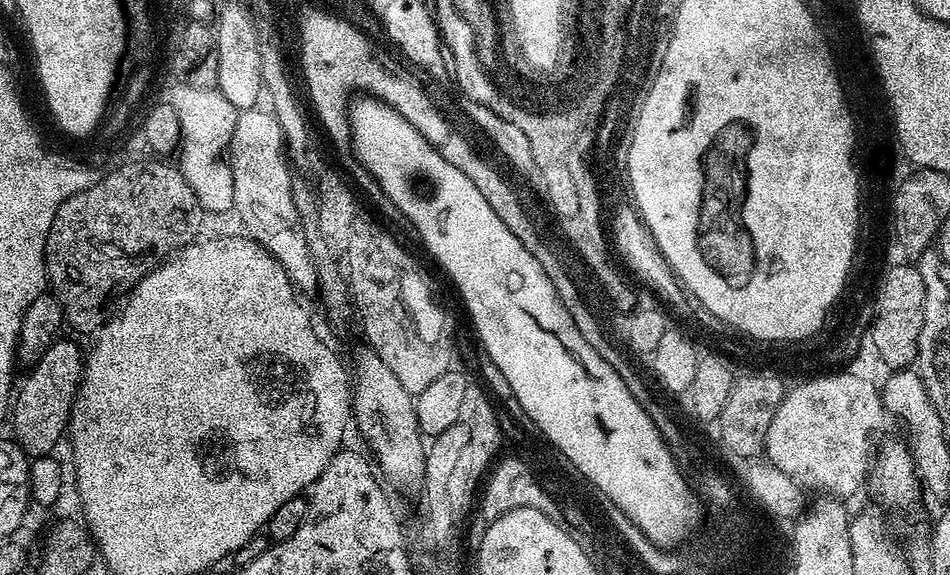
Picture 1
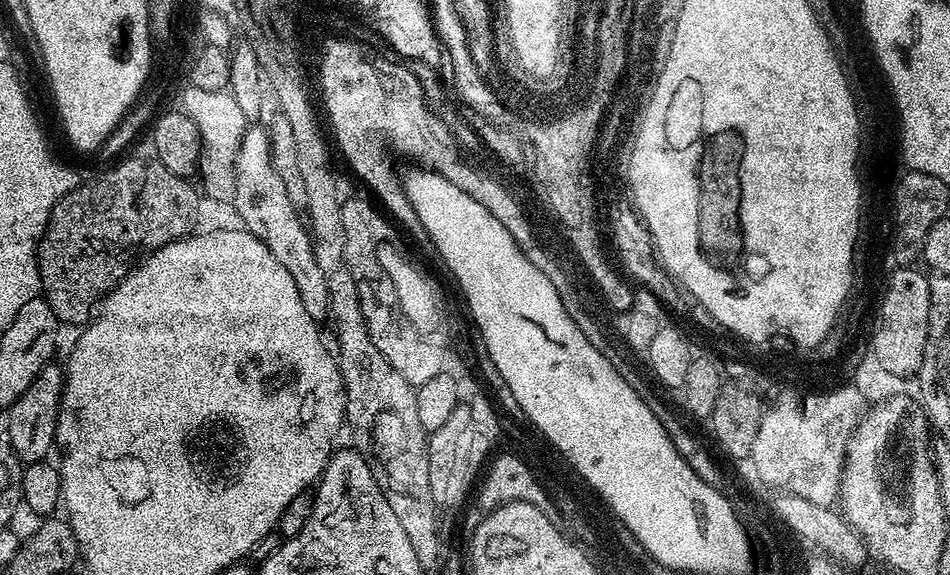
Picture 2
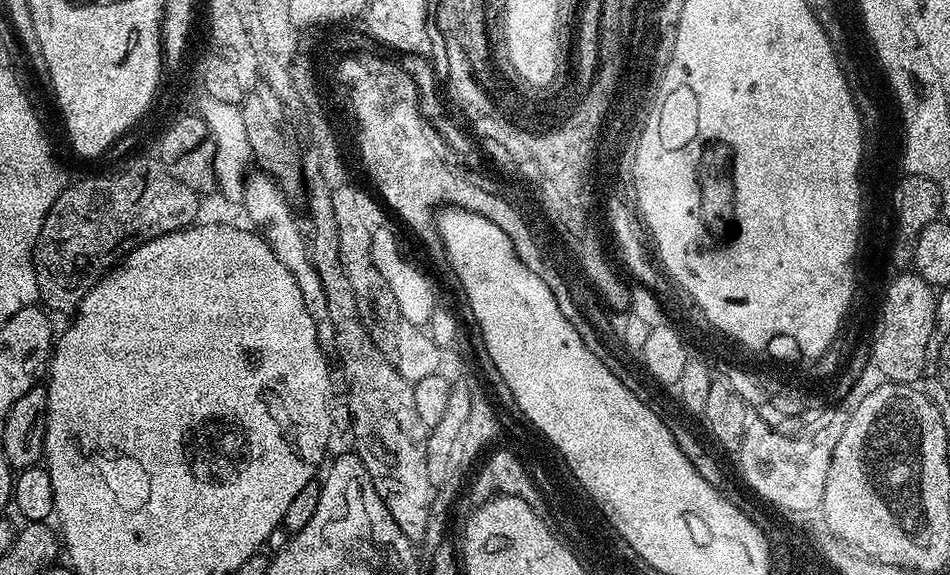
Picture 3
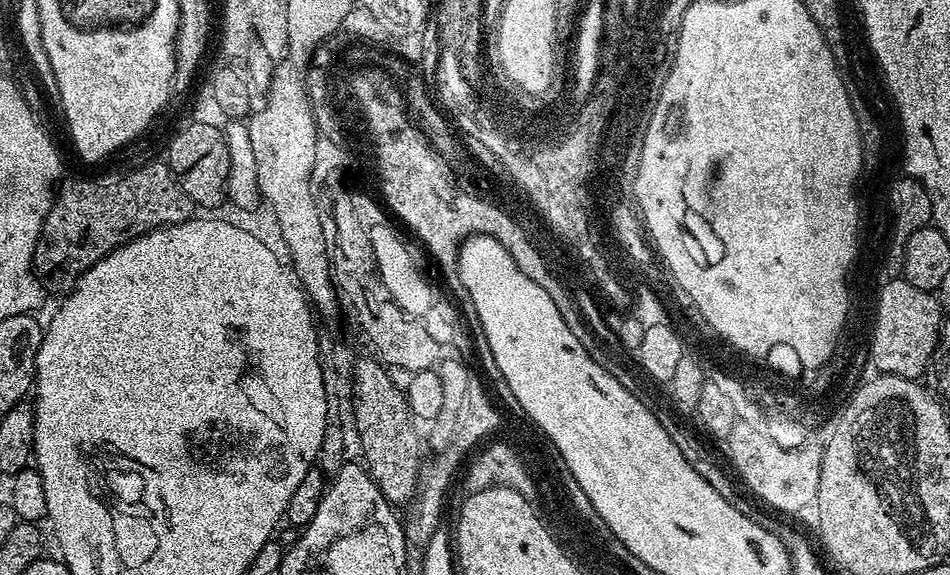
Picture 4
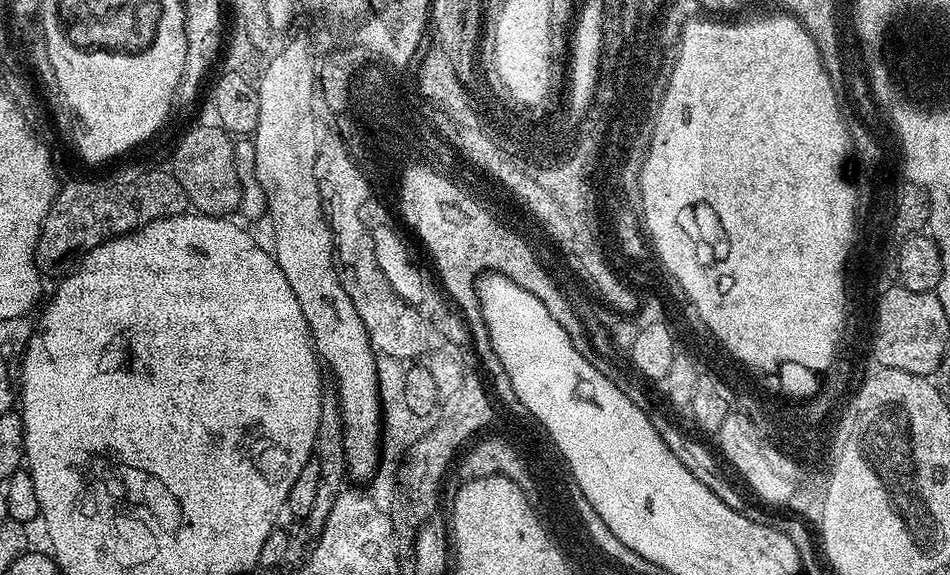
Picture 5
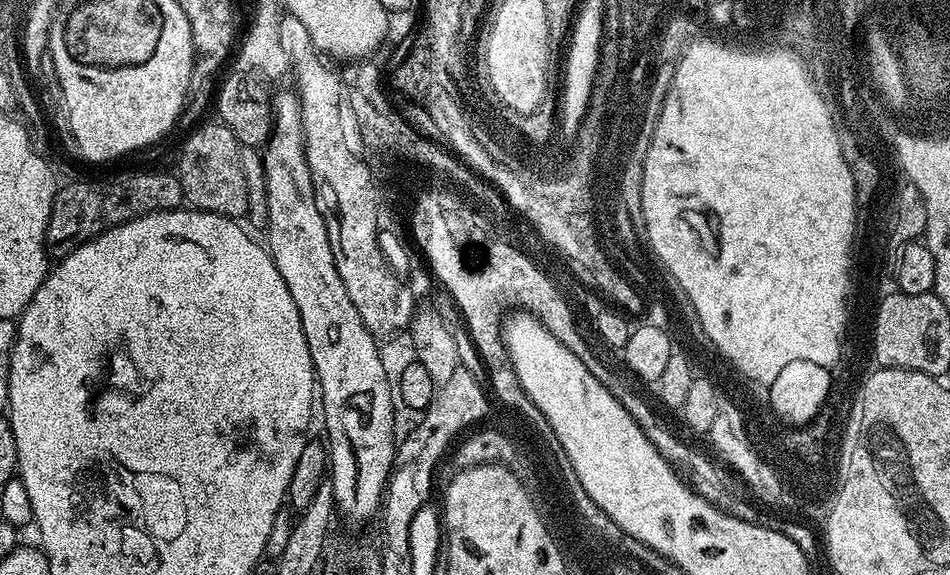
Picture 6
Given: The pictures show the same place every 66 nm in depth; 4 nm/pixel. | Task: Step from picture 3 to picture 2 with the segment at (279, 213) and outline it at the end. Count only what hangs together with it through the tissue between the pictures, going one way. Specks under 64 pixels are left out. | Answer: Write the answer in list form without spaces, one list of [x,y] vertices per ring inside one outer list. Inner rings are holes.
[[[249,126],[244,129],[244,137],[236,155],[236,189],[231,203],[240,215],[239,223],[255,234],[266,250],[270,250],[270,254],[282,262],[282,266],[286,266],[290,278],[294,278],[294,286],[298,286],[298,298],[302,298],[306,314],[318,322],[327,321],[330,313],[326,278],[318,267],[318,258],[314,258],[309,229],[305,221],[304,224],[300,221],[301,213],[290,202],[290,194],[286,194],[286,182],[278,170],[274,170],[272,143],[263,127]]]

